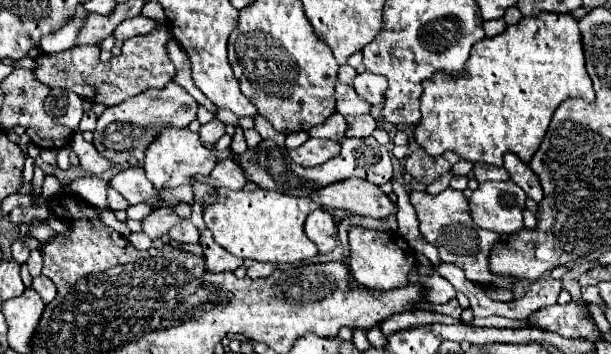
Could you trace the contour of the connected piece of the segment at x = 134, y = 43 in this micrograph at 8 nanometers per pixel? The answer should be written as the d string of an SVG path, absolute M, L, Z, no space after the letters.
M166 26L153 30L147 36L133 36L123 42L121 54L113 56L105 64L99 60L99 48L87 44L73 46L71 50L59 54L41 54L37 58L39 68L35 68L35 76L47 86L73 90L91 102L103 102L107 106L121 104L131 96L137 96L149 88L163 88L169 80L173 80L175 66L165 50L165 44L171 37L171 31Z

